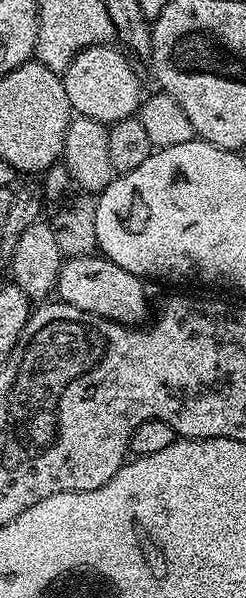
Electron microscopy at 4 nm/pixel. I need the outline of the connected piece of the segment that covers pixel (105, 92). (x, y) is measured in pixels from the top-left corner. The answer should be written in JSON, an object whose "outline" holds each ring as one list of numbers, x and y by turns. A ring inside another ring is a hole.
{"outline":[[108,43,89,45,71,61,62,74,73,114,89,117,107,126,133,116,139,110,142,100,139,75,123,57,125,54,119,48,116,50,112,47]]}

